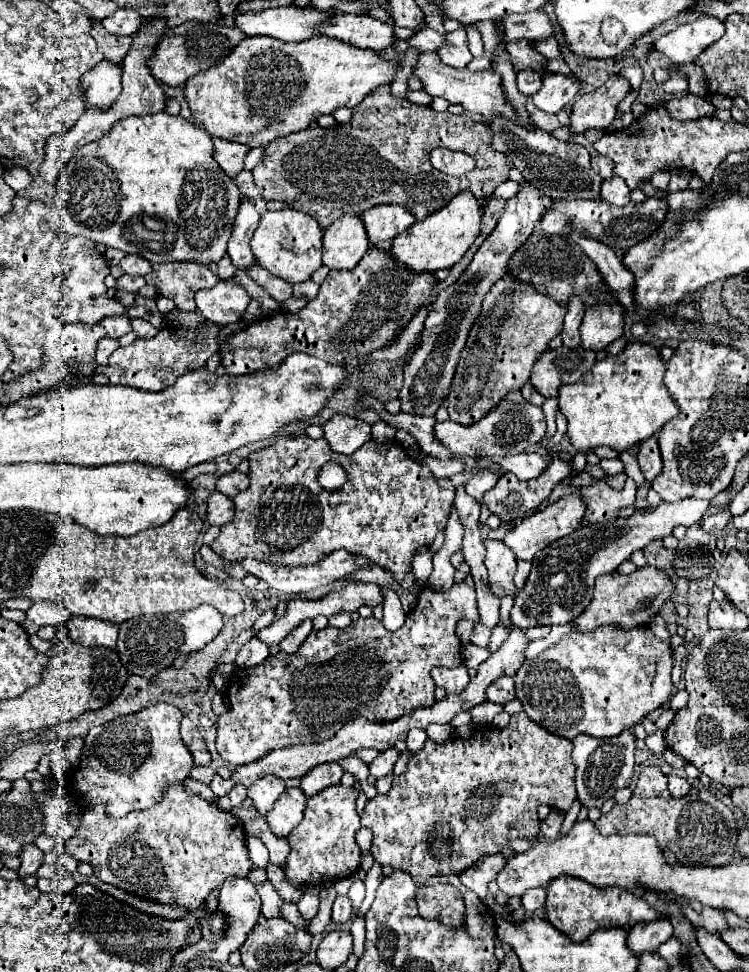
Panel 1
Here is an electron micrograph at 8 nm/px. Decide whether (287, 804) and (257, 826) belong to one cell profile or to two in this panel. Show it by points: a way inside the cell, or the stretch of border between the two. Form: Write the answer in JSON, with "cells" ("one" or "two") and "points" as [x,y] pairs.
{"cells":"two","points":[[264,815],[265,822],[267,822],[269,830],[271,830],[271,832],[274,832],[275,836],[287,839]]}

